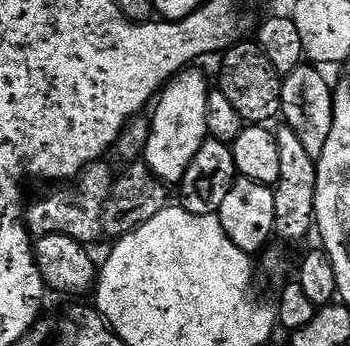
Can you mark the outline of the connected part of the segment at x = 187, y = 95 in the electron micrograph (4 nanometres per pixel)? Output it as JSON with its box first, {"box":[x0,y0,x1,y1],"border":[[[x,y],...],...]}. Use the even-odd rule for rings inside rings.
{"box":[141,66,209,186],"border":[[[191,66],[171,77],[154,101],[155,113],[149,116],[147,144],[143,147],[141,160],[157,179],[168,186],[181,183],[189,162],[193,162],[197,150],[201,150],[203,141],[208,139],[205,106],[209,85],[197,69]]]}

